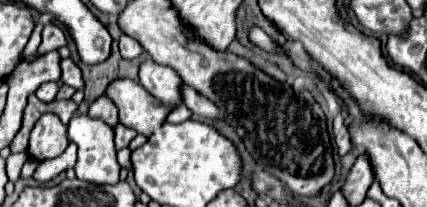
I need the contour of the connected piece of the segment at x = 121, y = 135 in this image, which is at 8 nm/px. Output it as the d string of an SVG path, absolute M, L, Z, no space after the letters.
M116 124L114 126L114 144L116 144L116 150L128 146L134 136L136 136L136 130L132 130L132 128L124 126L124 124Z

